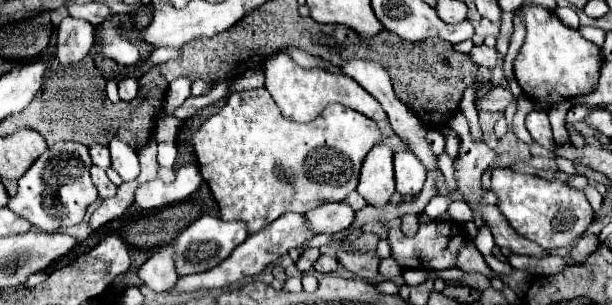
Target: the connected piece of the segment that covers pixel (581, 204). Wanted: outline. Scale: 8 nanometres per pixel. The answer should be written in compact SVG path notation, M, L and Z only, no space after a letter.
M496 168L492 172L492 192L498 196L498 208L510 226L528 240L544 248L560 248L574 244L594 220L594 212L584 192L570 188L558 178L540 178L518 174L510 168Z

